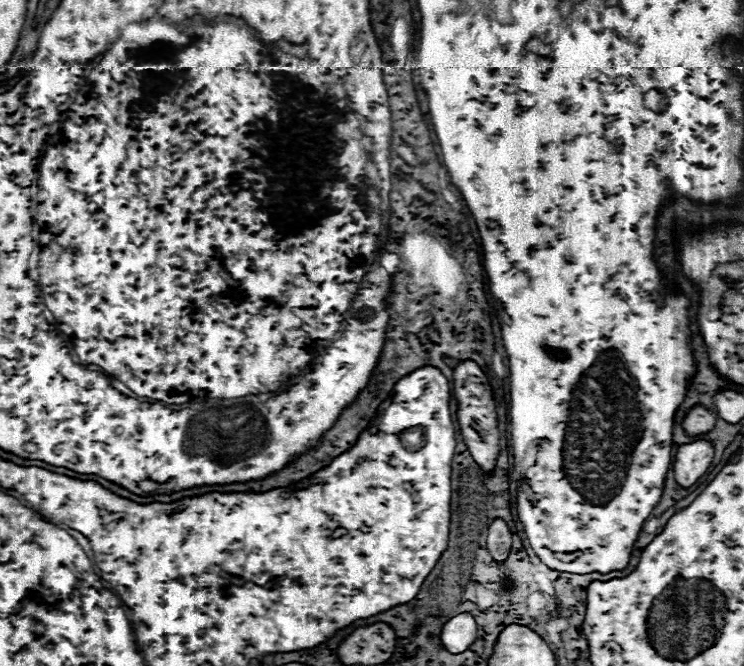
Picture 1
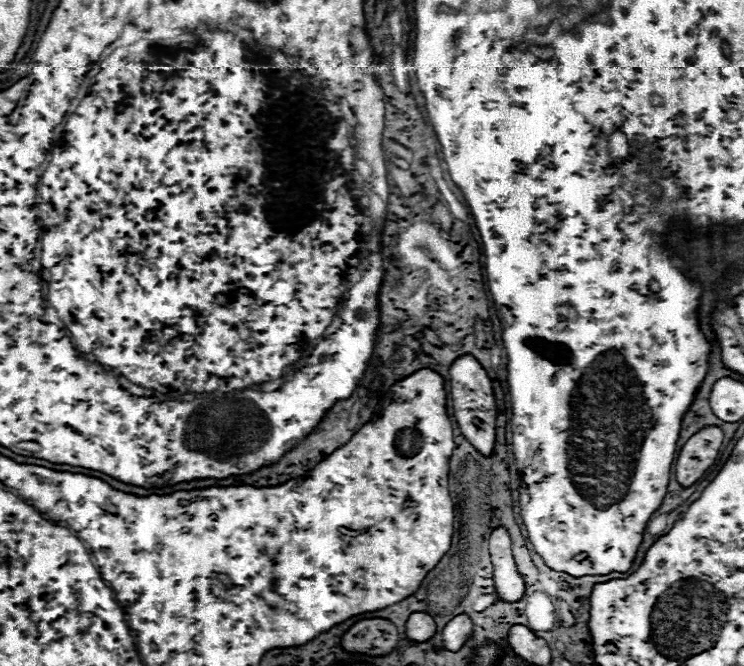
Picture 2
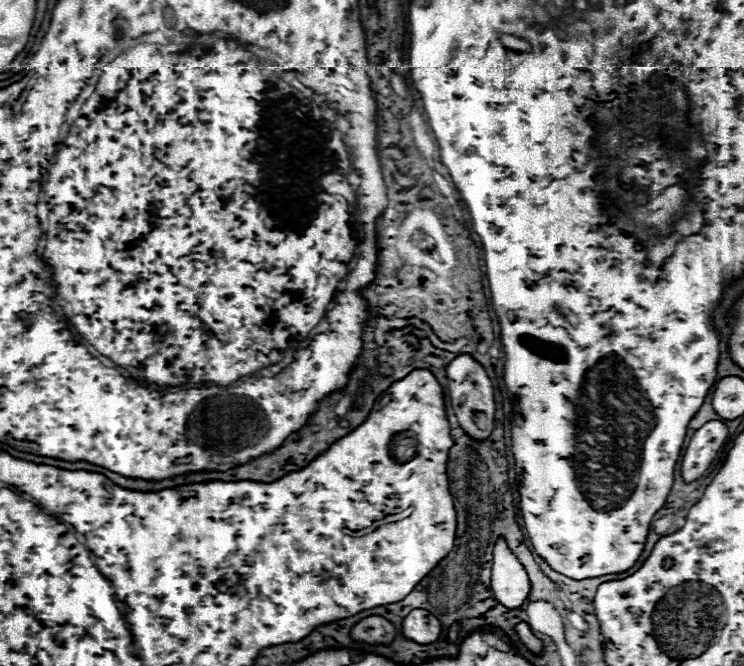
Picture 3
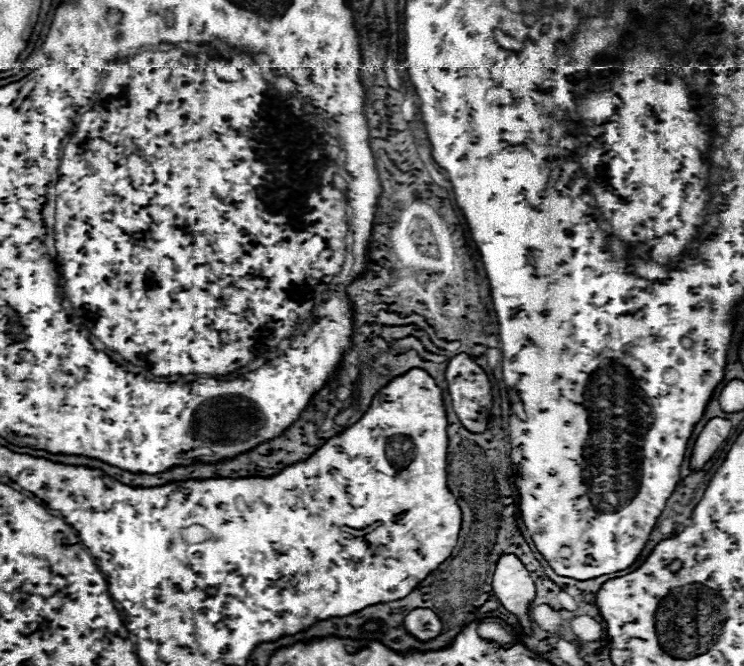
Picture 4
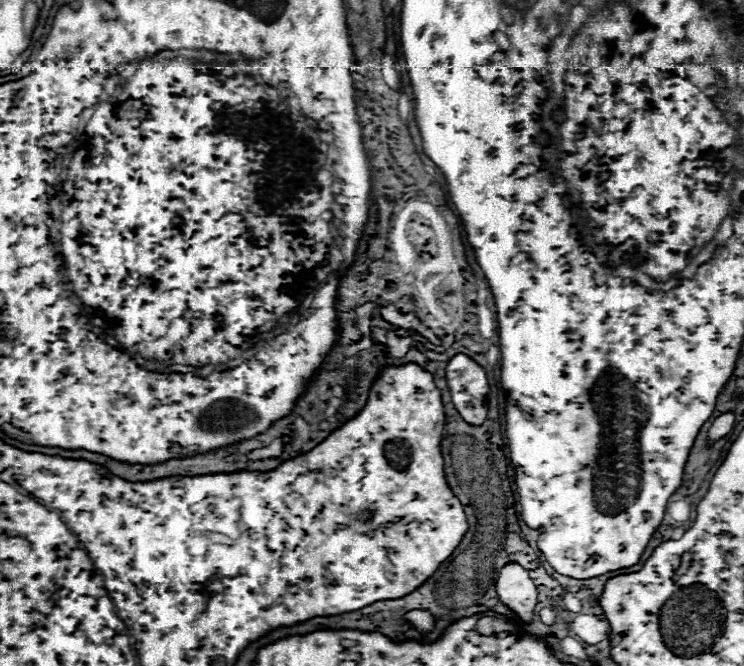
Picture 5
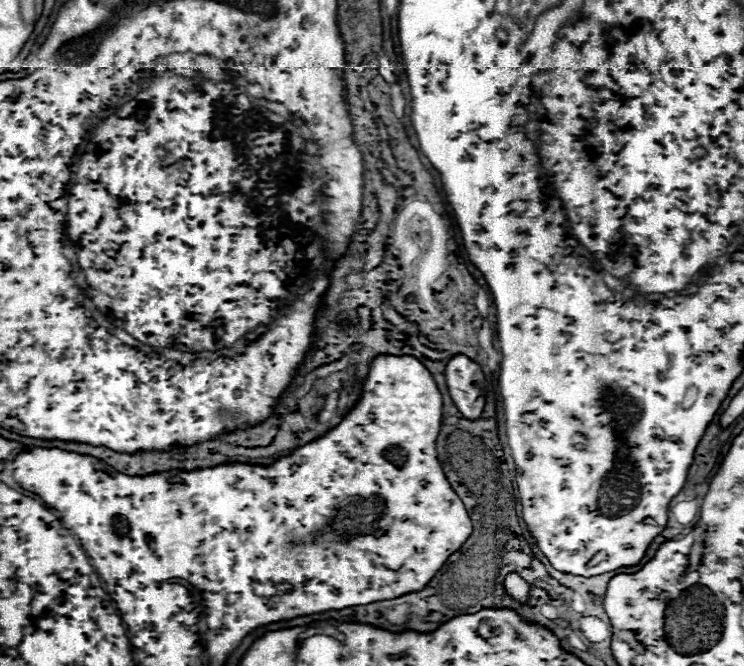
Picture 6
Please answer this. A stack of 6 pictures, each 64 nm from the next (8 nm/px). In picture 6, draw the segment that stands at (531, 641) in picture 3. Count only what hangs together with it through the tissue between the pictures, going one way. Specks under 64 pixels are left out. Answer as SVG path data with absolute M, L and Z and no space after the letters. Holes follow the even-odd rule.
M508 574L504 586L506 586L506 592L508 592L512 598L520 600L520 602L524 602L524 600L528 598L528 590L530 590L530 586L528 586L518 574Z

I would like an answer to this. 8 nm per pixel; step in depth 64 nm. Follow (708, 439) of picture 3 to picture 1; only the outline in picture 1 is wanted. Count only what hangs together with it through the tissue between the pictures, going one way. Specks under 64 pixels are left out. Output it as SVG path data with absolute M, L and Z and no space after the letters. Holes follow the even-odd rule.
M704 439L679 446L673 465L676 482L684 488L692 486L707 471L713 458L713 445Z

